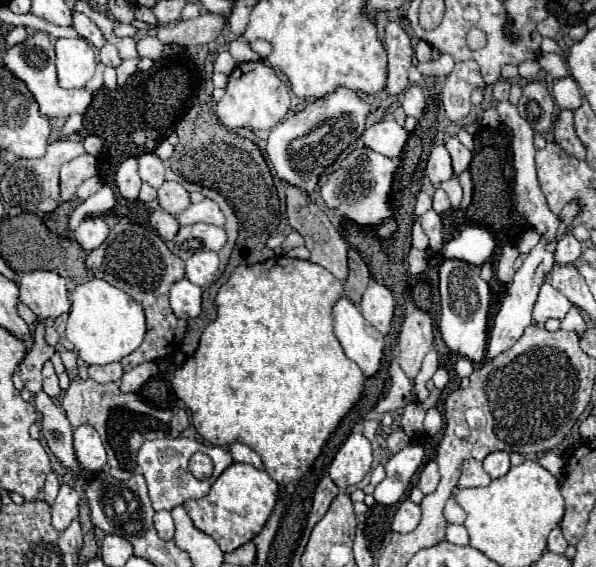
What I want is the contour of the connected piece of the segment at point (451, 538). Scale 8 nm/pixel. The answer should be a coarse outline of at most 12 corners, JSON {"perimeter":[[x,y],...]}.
{"perimeter":[[450,524],[446,540],[450,544],[466,546],[468,532],[464,526]]}

